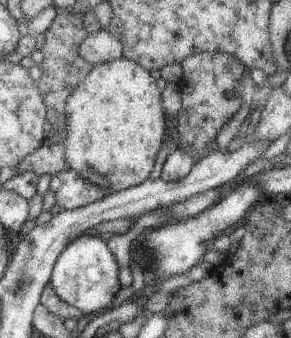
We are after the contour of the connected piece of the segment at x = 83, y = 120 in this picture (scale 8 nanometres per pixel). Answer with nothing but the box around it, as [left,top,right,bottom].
[64,57,166,193]

